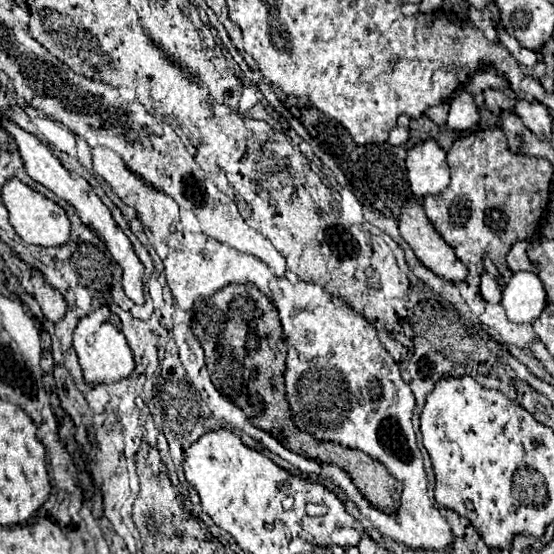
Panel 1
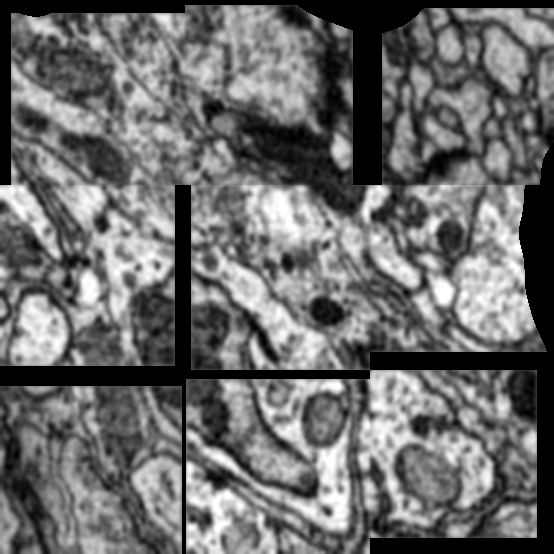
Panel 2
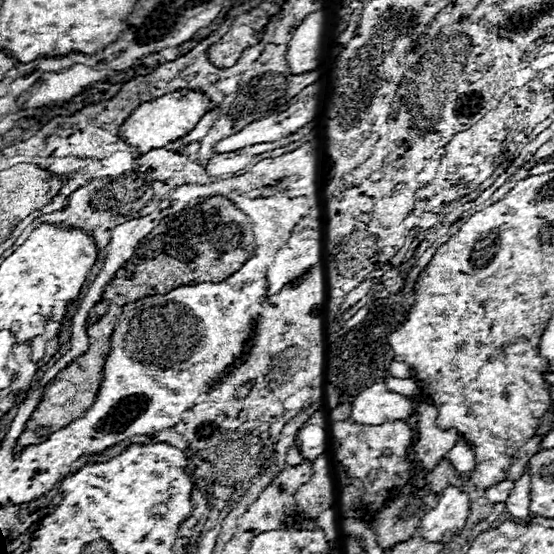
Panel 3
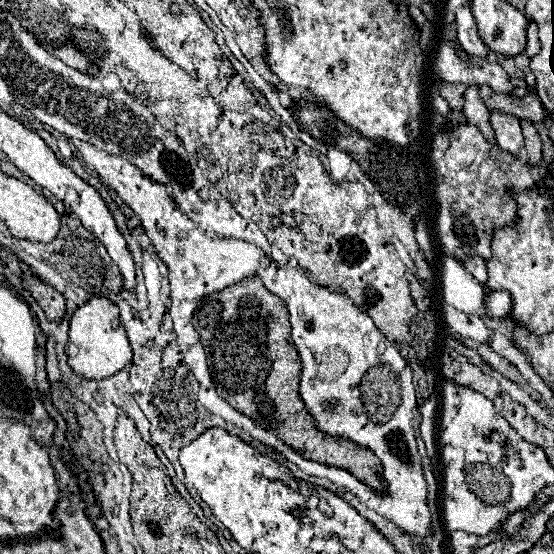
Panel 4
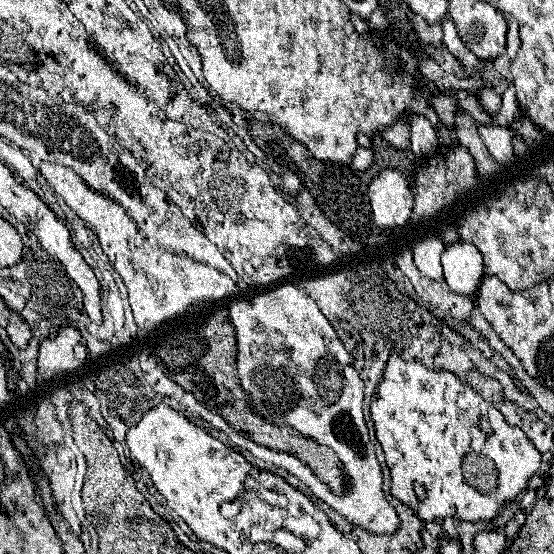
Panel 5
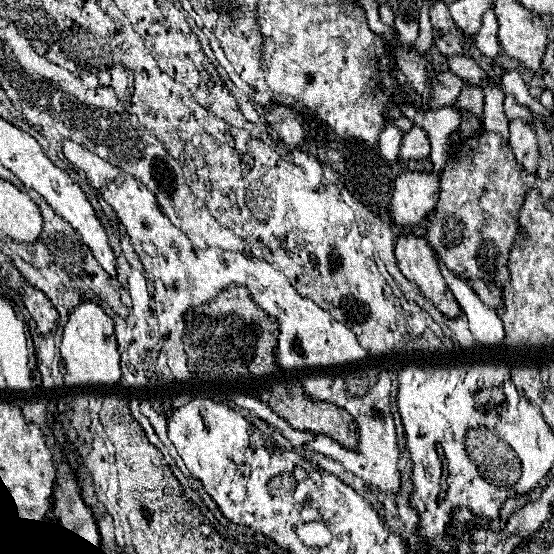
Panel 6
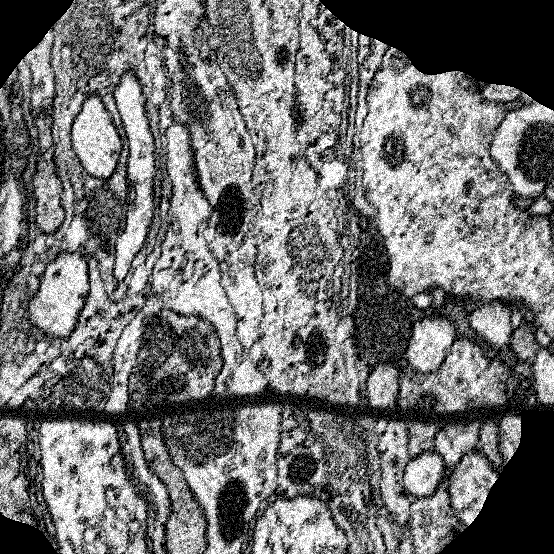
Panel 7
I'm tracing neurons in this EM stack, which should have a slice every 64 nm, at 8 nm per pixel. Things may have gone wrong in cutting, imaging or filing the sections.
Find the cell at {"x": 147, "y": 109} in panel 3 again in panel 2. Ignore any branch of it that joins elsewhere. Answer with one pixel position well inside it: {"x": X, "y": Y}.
{"x": 42, "y": 340}

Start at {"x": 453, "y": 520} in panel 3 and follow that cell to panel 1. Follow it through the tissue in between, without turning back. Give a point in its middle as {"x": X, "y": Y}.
{"x": 538, "y": 119}

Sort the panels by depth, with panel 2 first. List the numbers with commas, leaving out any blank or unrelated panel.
2, 6, 4, 5, 1, 7, 3

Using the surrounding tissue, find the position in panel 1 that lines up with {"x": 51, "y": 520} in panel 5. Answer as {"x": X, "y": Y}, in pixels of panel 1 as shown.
{"x": 101, "y": 531}

